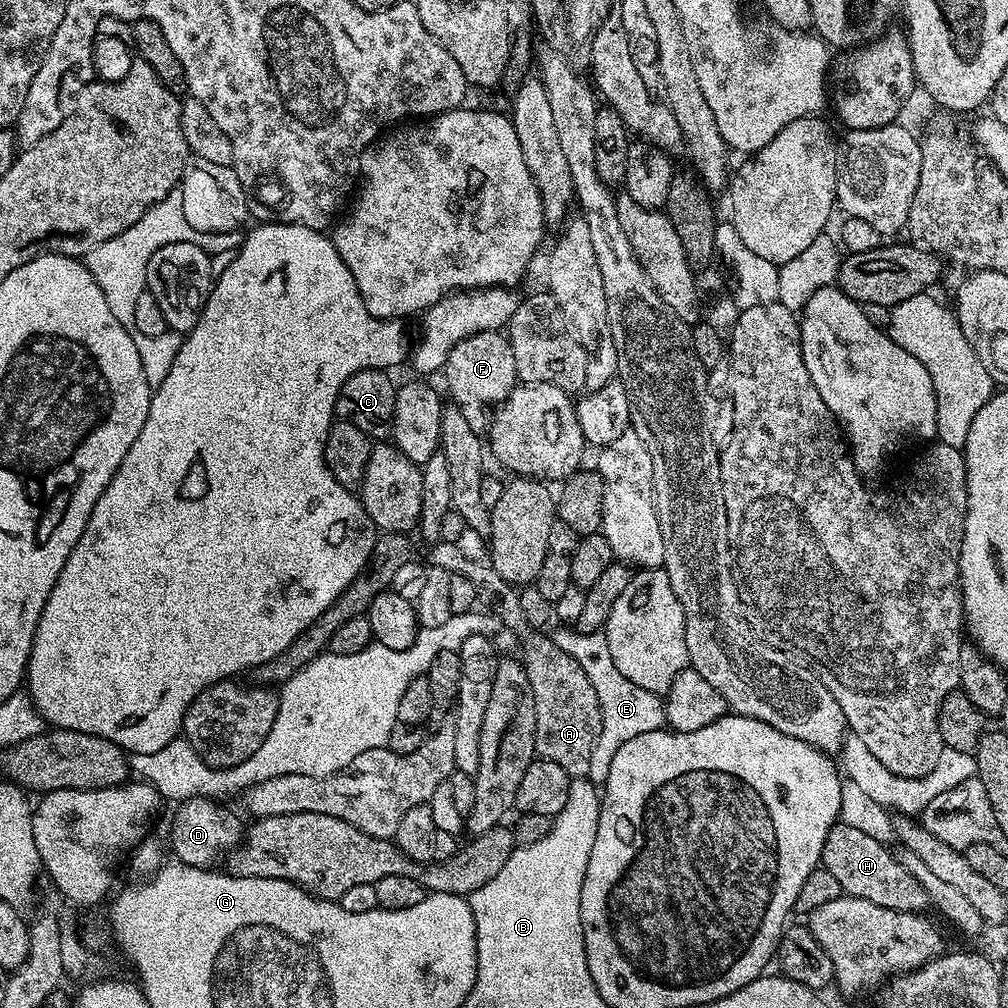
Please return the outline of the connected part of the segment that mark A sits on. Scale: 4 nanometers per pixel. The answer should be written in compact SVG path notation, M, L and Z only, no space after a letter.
M444 539L431 545L428 552L429 561L427 560L427 563L431 567L444 569L451 574L461 573L466 578L470 578L481 601L496 600L494 615L503 624L510 626L510 630L514 630L514 634L522 642L522 653L524 652L522 663L529 676L530 688L534 694L534 714L537 718L535 755L541 760L549 760L557 766L562 766L562 770L566 770L566 774L570 778L587 777L590 770L590 750L593 749L595 739L598 738L598 734L602 730L602 714L600 713L598 694L594 694L594 686L590 686L590 678L586 678L586 670L582 670L582 666L578 662L574 662L574 658L570 658L570 654L566 654L559 648L552 641L551 635L540 630L529 629L522 618L522 602L519 591L510 582L506 582L506 578L502 578L502 574L498 574L498 570L494 570L491 563L467 558L462 550L458 549L455 542L448 542Z

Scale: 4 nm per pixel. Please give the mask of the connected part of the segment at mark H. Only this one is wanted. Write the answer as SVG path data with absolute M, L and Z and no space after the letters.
M839 822L832 825L820 855L820 864L834 874L843 895L862 898L874 902L874 906L899 912L923 913L929 907L926 890L909 871L903 869L893 849L870 838L870 834L862 834L862 830L854 830L854 826Z

